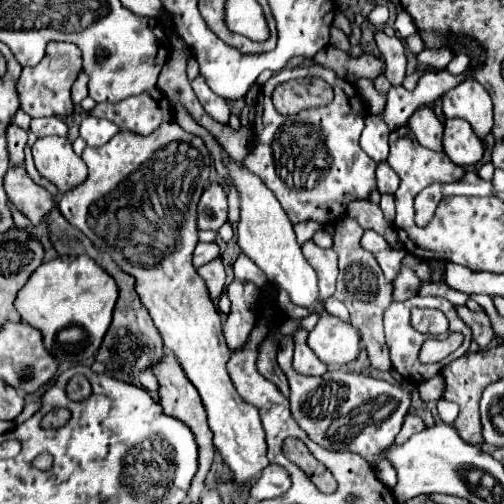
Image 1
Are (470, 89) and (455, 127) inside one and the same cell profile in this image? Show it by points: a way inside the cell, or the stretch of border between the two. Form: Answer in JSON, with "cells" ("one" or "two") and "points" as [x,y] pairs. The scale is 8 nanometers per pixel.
{"cells":"two","points":[[446,119],[463,118],[464,120],[467,120],[472,125],[472,130],[476,133],[476,136],[479,136],[481,137],[481,139],[483,139]]}

